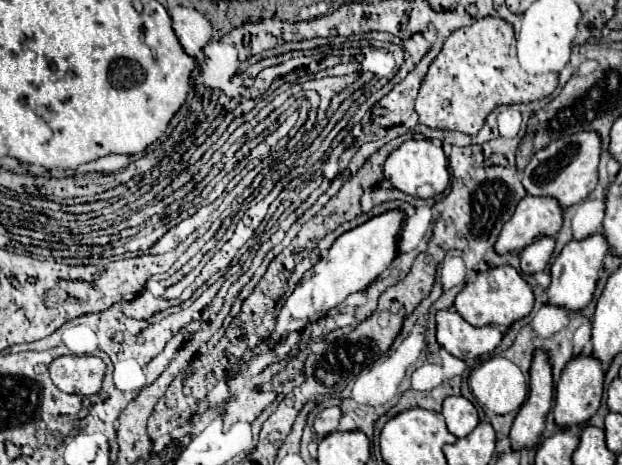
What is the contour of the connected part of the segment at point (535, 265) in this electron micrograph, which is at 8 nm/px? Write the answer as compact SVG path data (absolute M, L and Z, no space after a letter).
M540 236L536 242L528 244L520 252L520 268L526 274L534 274L538 270L544 270L550 262L550 256L554 252L554 238Z

